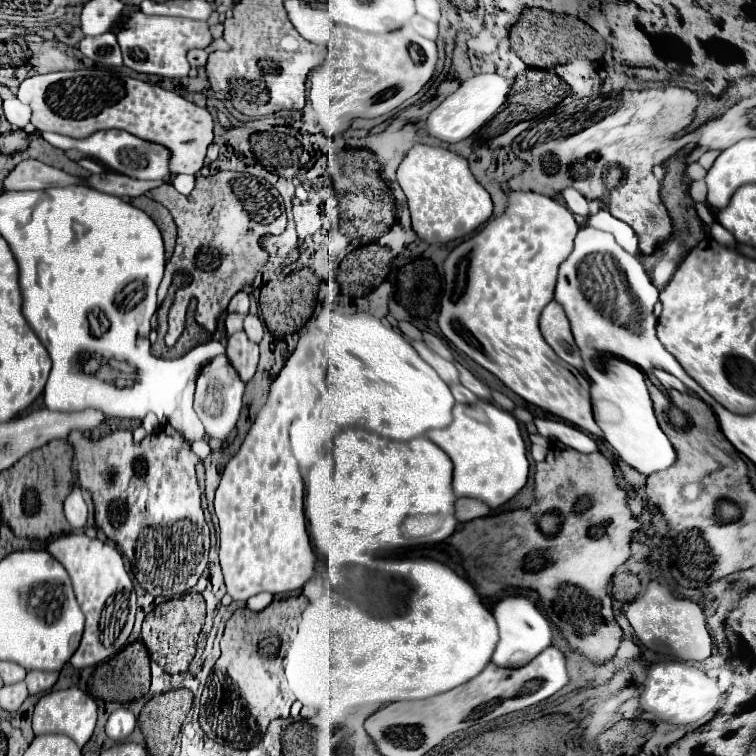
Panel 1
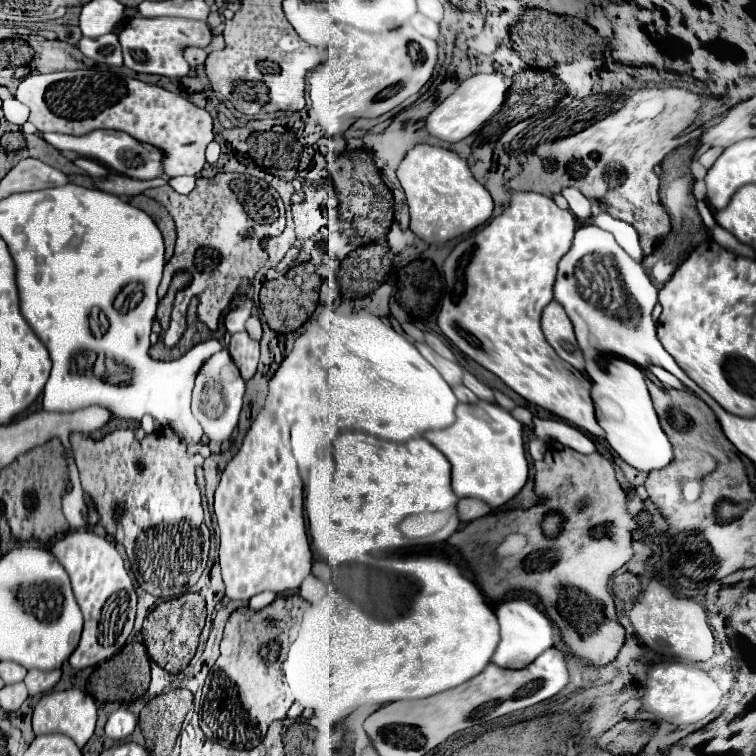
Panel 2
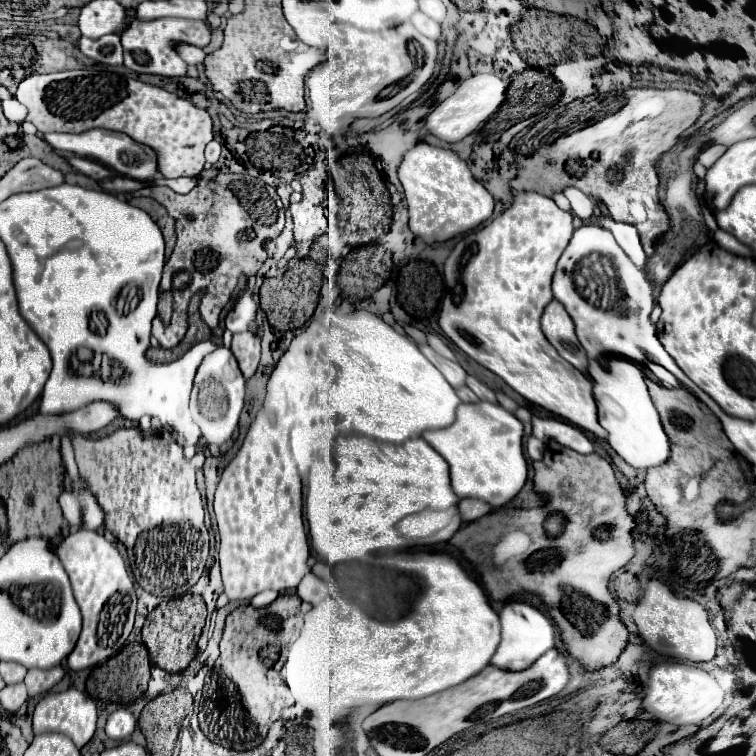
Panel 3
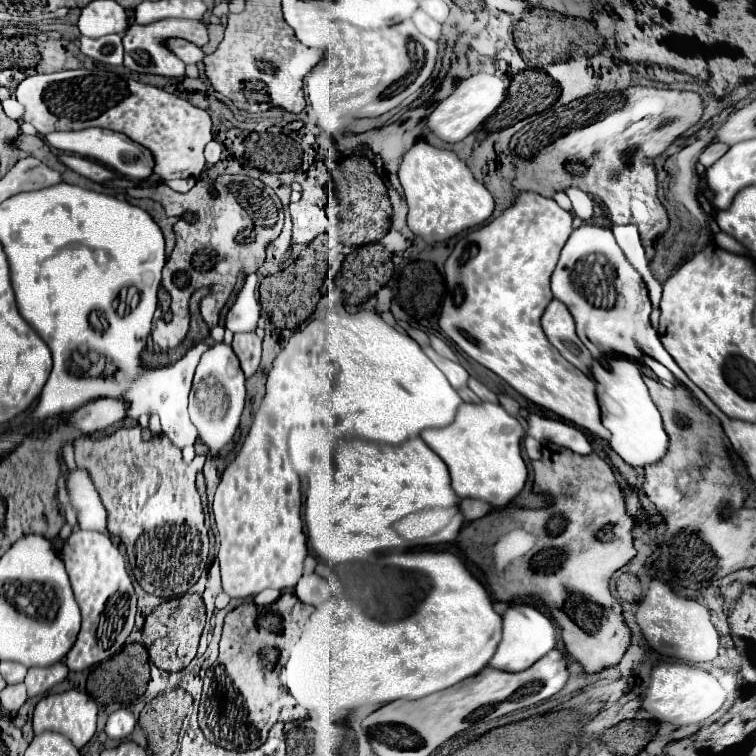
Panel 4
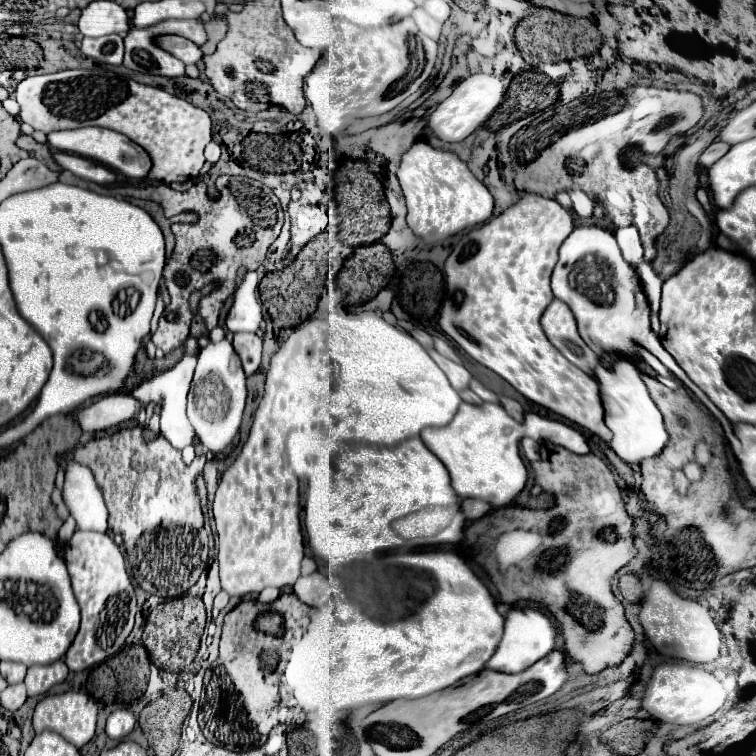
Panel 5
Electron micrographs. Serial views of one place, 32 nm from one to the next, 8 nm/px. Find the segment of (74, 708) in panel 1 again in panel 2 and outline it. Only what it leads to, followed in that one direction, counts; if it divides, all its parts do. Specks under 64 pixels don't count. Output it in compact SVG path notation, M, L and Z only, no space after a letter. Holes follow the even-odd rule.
M78 688L44 694L34 708L32 726L34 726L36 734L50 734L50 732L66 734L68 738L72 738L76 742L78 748L82 748L90 740L94 726L96 726L96 702L90 694L86 694Z

